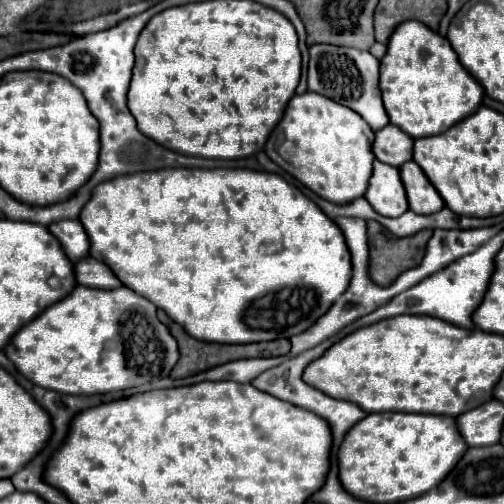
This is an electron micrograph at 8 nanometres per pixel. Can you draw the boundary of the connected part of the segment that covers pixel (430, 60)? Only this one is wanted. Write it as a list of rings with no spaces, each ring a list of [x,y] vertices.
[[[418,20],[396,26],[380,64],[380,90],[390,124],[412,138],[442,134],[482,104],[482,86],[460,66],[450,42]]]

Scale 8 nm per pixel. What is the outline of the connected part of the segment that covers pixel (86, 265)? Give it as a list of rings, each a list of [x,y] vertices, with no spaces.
[[[88,256],[82,258],[80,262],[74,262],[74,270],[76,270],[76,282],[82,286],[104,288],[104,290],[122,286],[122,282],[112,274],[112,270],[104,262],[98,262],[96,258]]]

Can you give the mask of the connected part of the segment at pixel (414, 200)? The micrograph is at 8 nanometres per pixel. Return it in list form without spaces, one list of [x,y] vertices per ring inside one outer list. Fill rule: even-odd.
[[[406,162],[404,166],[400,166],[400,178],[406,188],[410,210],[414,210],[416,214],[434,214],[436,210],[444,208],[440,194],[428,182],[426,174],[416,162]]]

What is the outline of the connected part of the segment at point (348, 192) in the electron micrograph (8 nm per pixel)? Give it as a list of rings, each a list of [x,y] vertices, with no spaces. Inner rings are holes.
[[[296,94],[284,112],[284,118],[272,130],[264,152],[282,170],[292,174],[320,198],[346,204],[364,196],[372,174],[372,140],[370,126],[350,108],[340,106],[320,94]]]

